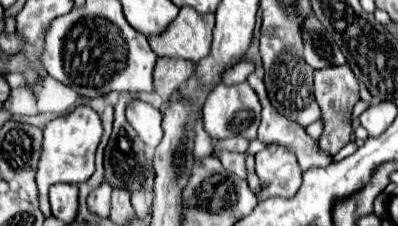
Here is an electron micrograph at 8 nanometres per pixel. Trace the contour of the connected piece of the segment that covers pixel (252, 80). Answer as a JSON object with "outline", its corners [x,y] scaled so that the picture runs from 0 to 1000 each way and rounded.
{"outline":[[[631,323],[621,341],[621,367],[636,385],[636,403],[646,412],[656,473],[661,473],[656,553],[651,553],[651,624],[701,633],[701,642],[726,650],[746,686],[746,712],[761,757],[771,757],[781,739],[817,739],[832,721],[832,686],[807,668],[796,650],[796,624],[786,624],[756,553],[746,553],[696,500],[696,482],[671,438],[671,403],[666,403],[656,341]]]}

